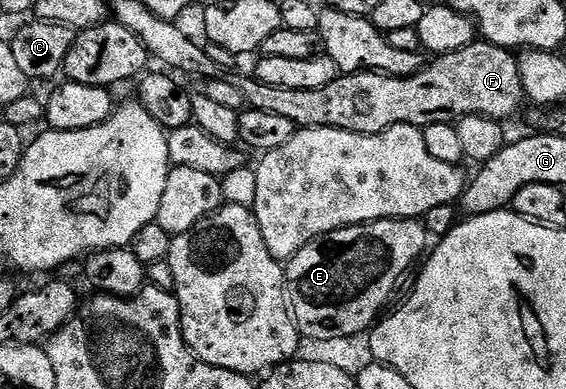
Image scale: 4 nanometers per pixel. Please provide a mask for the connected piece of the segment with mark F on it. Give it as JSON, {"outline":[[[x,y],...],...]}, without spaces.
{"outline":[[[477,40],[469,44],[461,52],[449,52],[430,59],[422,70],[407,78],[397,78],[394,74],[340,74],[333,84],[325,84],[325,88],[316,90],[298,90],[297,88],[269,88],[269,84],[261,84],[254,77],[247,76],[237,82],[244,103],[250,109],[261,112],[274,112],[277,116],[285,116],[285,120],[293,120],[296,128],[309,126],[328,126],[338,130],[348,130],[354,134],[379,134],[401,124],[425,127],[429,124],[452,124],[465,116],[483,116],[503,122],[511,118],[522,106],[525,106],[525,95],[521,84],[521,72],[516,55],[500,46],[490,46],[488,42]]]}

